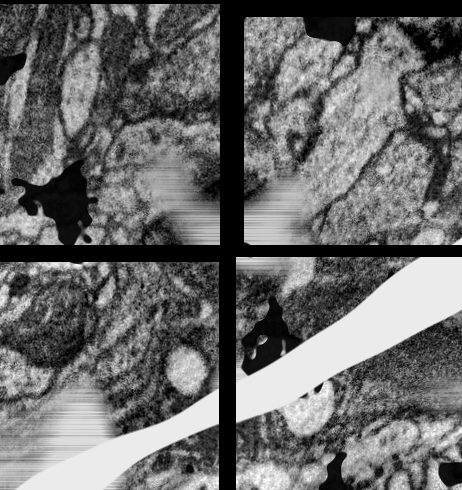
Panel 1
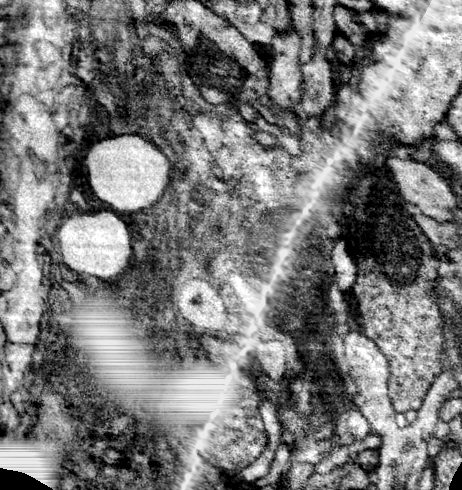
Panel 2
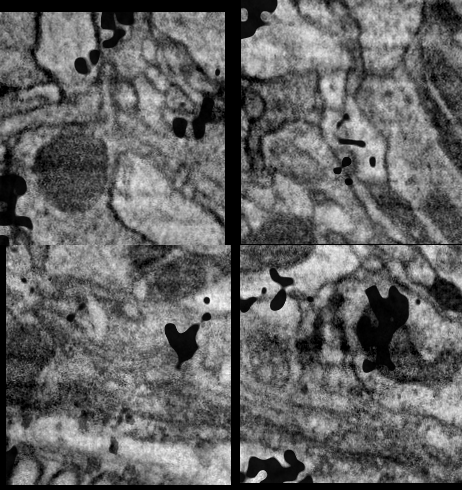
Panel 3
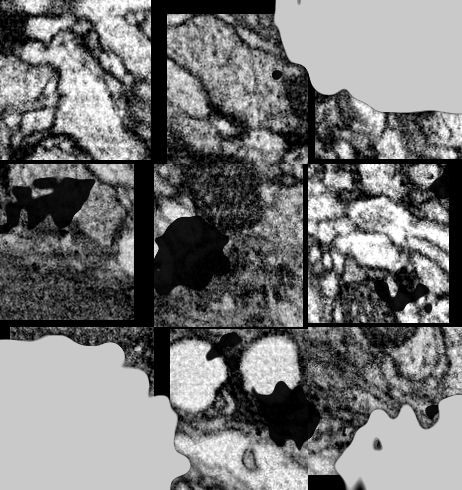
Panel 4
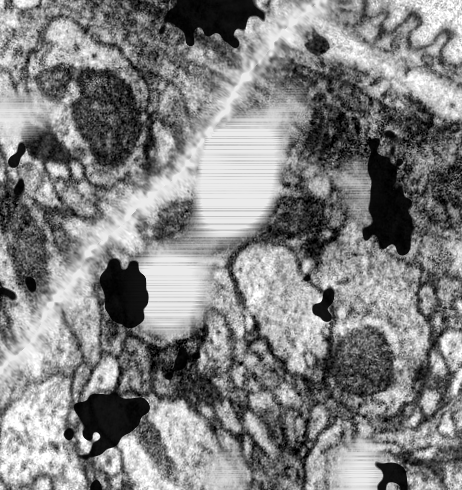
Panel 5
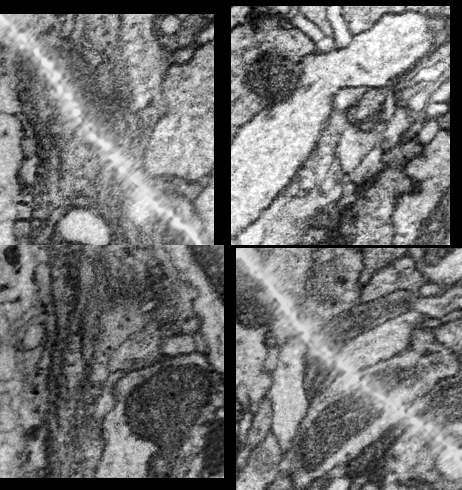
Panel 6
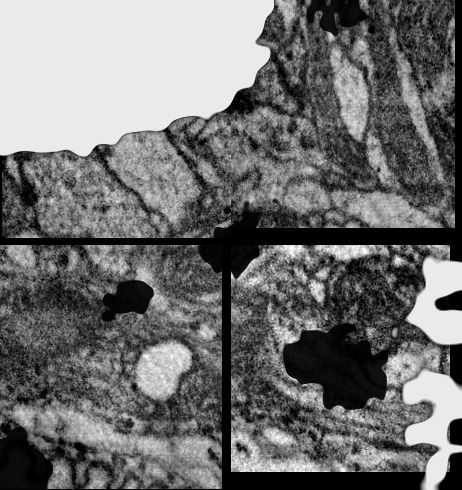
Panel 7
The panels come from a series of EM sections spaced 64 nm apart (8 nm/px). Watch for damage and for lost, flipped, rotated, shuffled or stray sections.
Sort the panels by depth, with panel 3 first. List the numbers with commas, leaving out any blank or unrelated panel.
3, 5, 6, 7, 1, 4, 2

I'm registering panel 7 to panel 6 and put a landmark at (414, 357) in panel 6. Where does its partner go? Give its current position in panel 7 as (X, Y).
(373, 72)

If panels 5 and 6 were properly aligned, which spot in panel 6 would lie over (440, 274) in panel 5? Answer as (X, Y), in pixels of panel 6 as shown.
(149, 55)

